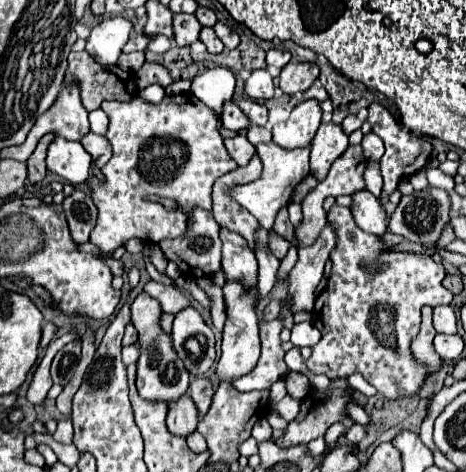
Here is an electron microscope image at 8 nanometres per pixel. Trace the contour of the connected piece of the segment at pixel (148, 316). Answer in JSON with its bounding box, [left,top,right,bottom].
[130,292,190,404]

